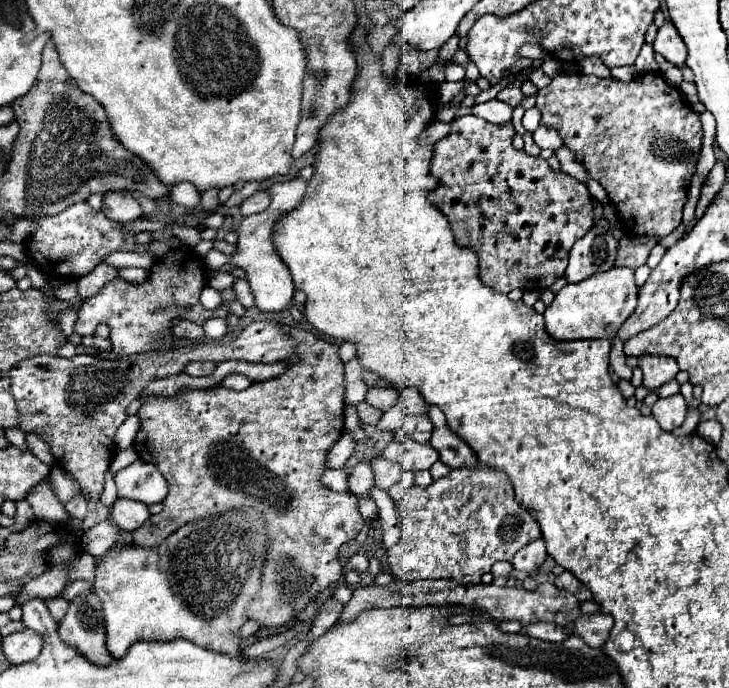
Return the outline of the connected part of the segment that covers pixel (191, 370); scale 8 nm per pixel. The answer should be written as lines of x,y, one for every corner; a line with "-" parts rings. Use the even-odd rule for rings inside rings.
188,362
184,366
184,374
188,376
208,376
216,368
214,362

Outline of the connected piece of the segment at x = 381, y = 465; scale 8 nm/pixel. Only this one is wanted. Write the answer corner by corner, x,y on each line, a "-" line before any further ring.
374,458
374,460
370,460
370,466
374,472
376,488
380,488
380,490
390,490
394,486
394,482
398,482
402,476
402,468
396,462
390,462
386,458

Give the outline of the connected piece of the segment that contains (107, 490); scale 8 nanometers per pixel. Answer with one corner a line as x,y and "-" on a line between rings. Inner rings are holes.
108,480
108,484
104,486
104,490
102,490
102,494
100,494
100,498
96,502
110,508
116,502
116,498
118,498
116,496
116,484
114,484
114,480

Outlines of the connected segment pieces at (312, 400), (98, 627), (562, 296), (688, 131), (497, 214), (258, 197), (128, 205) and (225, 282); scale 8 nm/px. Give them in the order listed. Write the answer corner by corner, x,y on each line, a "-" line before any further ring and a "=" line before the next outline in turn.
286,326
286,330
290,330
290,334
294,334
294,340
298,342
298,358
300,362
292,364
286,374
278,376
278,378
272,378
272,380
266,380
266,382
254,382
250,388
242,390
242,392
236,392
236,390
230,390
230,388
224,388
224,386
214,386
214,388
206,388
206,390
186,390
186,392
178,392
174,396
144,396
140,398
140,410
138,410
138,418
140,418
140,430
136,434
136,440
134,440
134,448
140,456
140,460
144,462
150,462
154,464
162,476
166,478
168,482
168,496
166,500
162,502
164,504
164,510
156,516
150,516
144,526
140,526
132,536
134,536
134,544
142,544
142,546
158,546
162,544
178,526
190,522
190,520
198,520
202,516
208,516
208,514
218,514
222,510
228,510
228,508
238,508
238,506
252,506
254,510
258,510
266,524
268,524
268,534
272,538
272,546
270,546
270,554
266,558
266,566
262,570
262,588
258,592
258,598
254,598
254,602
250,604
250,618
258,620
262,626
266,628
274,628
274,626
282,626
284,622
288,622
290,618
296,616
296,612
300,612
320,590
324,590
328,584
336,582
342,574
342,566
338,562
338,548
352,540
360,528
364,526
364,518
360,516
358,512
358,498
350,492
334,492
326,486
322,486
320,482
320,476
322,472
326,470
326,456
328,456
328,450
334,446
334,442
340,438
340,434
344,432
344,362
340,360
338,356
338,346
332,344
332,342
326,342
324,338
320,336
314,336
312,332
306,332
302,328
296,328
296,326
=
80,594
70,600
68,612
58,626
58,632
66,644
78,648
78,652
92,662
106,664
114,660
106,648
102,604
96,594
=
610,268
598,272
582,282
566,284
544,312
546,332
554,340
584,340
584,338
606,338
614,340
618,328
634,312
638,298
638,286
634,284
634,270
=
658,72
654,74
638,74
632,82
624,84
616,78
596,78
596,76
586,76
586,74
558,74
546,88
538,90
536,94
536,108
542,112
542,120
540,124
548,126
548,128
554,128
560,138
564,140
566,148
574,154
582,154
582,164
584,168
590,172
592,178
596,178
602,188
606,190
610,202
614,204
616,212
618,212
618,218
620,222
628,228
628,230
634,230
632,234
636,236
656,236
656,238
662,238
662,236
668,236
672,234
680,222
682,222
682,208
688,200
688,194
682,194
682,182
690,182
690,178
696,174
696,162
698,162
698,154
700,154
700,146
702,146
702,126
700,126
700,120
698,120
698,114
694,110
690,110
688,106
684,106
684,98
680,94
678,88
670,86
=
472,114
460,116
452,122
452,132
436,142
430,164
430,174
438,182
430,200
448,216
456,242
478,254
480,280
504,294
514,288
542,290
552,286
566,270
570,248
592,228
594,218
586,186
570,174
554,172
546,160
514,150
514,134
512,124
494,126
=
260,190
260,192
256,192
250,198
246,198
240,204
240,212
242,212
242,216
250,216
250,214
256,214
256,212
266,210
268,204
270,204
270,192
268,190
=
106,192
102,212
114,222
134,222
142,216
142,208
130,192
=
218,272
218,274
210,280
212,288
216,288
216,290
230,288
230,286
232,286
232,282
234,282
234,276
232,276
232,274
228,274
228,272

